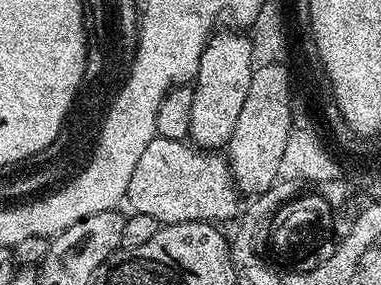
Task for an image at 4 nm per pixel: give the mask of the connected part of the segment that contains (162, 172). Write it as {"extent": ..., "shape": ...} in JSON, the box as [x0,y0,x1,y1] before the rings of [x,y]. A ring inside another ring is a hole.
{"extent":[125,135,239,226],"shape":[[[158,135],[147,142],[147,150],[139,157],[125,191],[125,200],[133,212],[151,214],[161,226],[192,220],[229,220],[237,212],[237,199],[239,193],[233,182],[233,171],[224,155],[213,150],[198,150],[185,140]]]}

